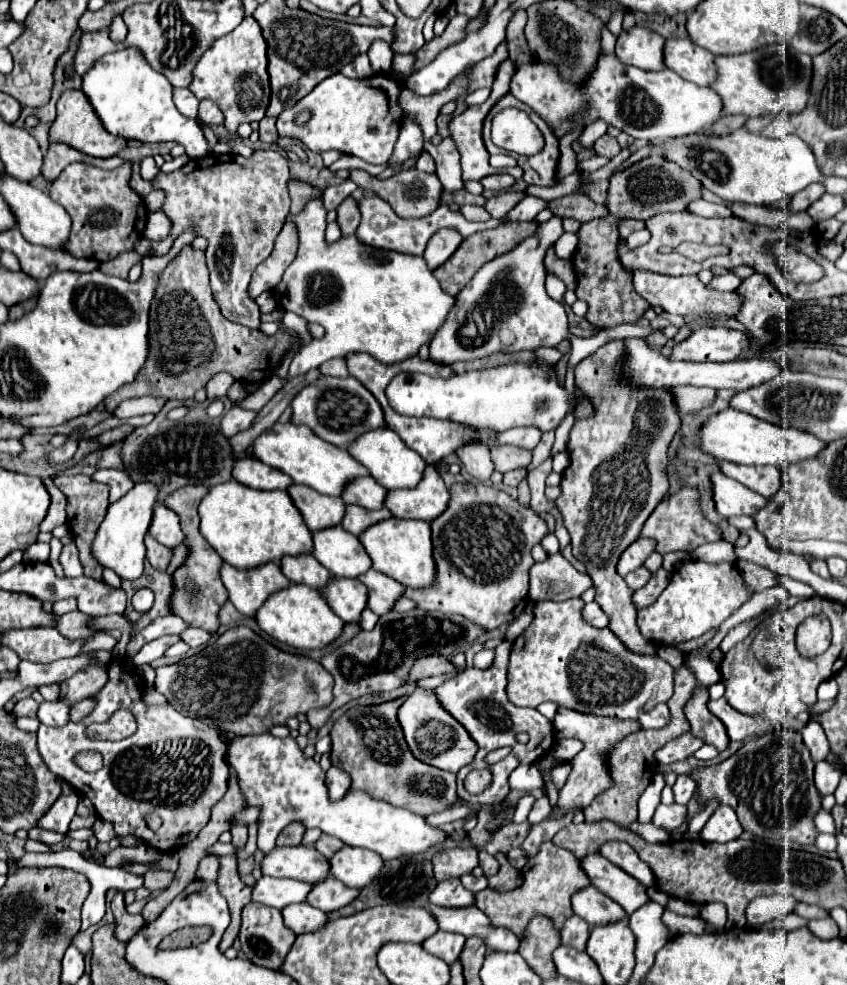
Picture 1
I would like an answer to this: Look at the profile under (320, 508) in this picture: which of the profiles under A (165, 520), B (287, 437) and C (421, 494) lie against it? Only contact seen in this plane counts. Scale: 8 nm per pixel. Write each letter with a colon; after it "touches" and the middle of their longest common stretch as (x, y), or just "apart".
A: apart
B: touches (316, 491)
C: apart

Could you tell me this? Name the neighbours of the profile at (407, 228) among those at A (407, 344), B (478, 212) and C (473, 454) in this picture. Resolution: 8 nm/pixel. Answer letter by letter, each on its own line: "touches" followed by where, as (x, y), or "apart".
A: touches (385, 249)
B: touches (472, 221)
C: apart

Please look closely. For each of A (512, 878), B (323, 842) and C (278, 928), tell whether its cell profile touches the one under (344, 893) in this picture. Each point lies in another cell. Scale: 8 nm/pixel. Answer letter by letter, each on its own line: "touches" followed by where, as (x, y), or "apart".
A: apart
B: apart
C: apart

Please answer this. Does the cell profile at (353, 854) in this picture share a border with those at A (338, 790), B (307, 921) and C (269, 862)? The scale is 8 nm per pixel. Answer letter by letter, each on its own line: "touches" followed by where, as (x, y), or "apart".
A: apart
B: apart
C: touches (329, 866)

